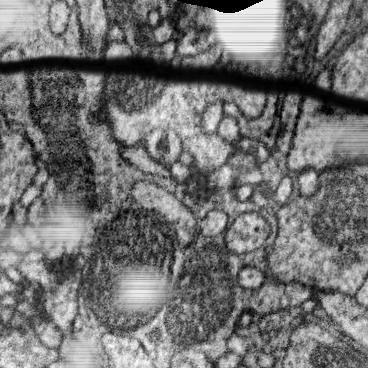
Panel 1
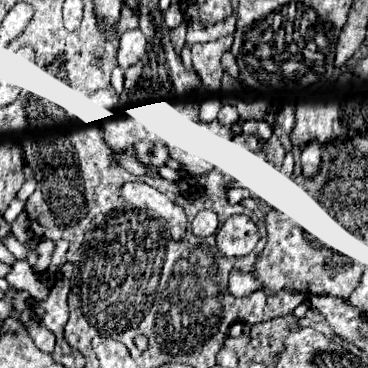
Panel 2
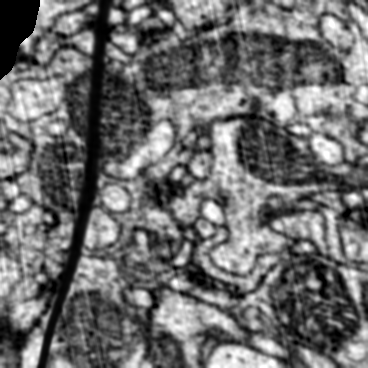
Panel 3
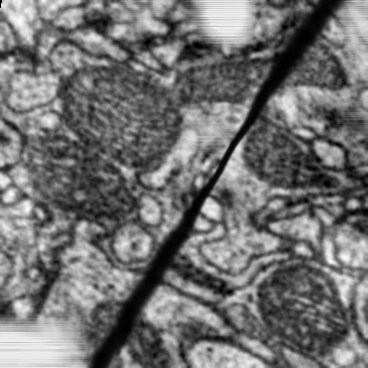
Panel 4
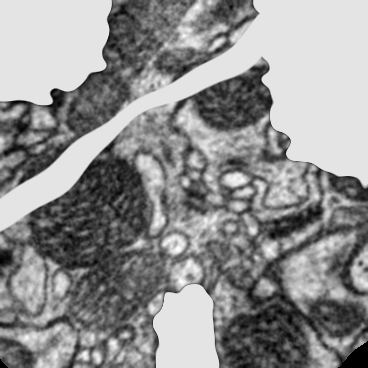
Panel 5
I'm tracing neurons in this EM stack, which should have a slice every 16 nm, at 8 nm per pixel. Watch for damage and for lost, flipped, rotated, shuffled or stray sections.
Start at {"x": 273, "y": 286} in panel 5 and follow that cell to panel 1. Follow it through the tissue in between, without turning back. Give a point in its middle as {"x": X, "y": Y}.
{"x": 308, "y": 178}

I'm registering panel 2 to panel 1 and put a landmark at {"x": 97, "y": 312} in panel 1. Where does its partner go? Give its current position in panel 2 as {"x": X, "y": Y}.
{"x": 87, "y": 316}

